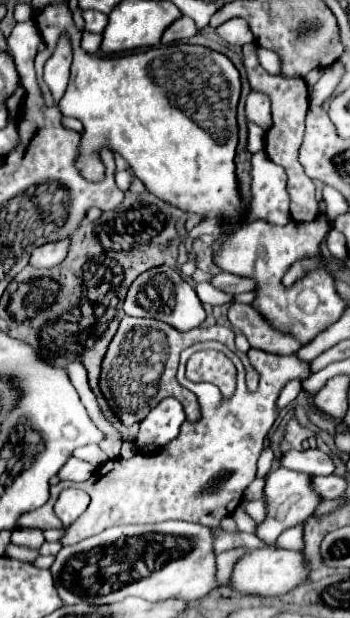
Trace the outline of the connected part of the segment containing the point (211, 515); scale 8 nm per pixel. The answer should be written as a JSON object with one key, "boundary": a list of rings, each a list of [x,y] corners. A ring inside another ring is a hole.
{"boundary":[[[203,342],[195,344],[181,352],[181,364],[177,372],[177,380],[185,388],[193,388],[191,392],[199,398],[201,404],[201,420],[191,424],[185,422],[181,426],[181,434],[165,446],[159,454],[137,454],[131,460],[109,460],[87,482],[59,482],[51,486],[51,498],[41,508],[27,512],[19,518],[19,526],[23,528],[63,528],[65,534],[59,540],[63,546],[77,544],[99,530],[117,524],[147,524],[147,522],[163,522],[163,520],[189,520],[205,526],[219,526],[219,522],[233,514],[235,508],[243,500],[243,490],[255,480],[257,460],[263,450],[263,440],[279,416],[277,398],[283,386],[289,380],[307,380],[311,376],[309,362],[291,356],[269,354],[263,350],[251,348],[248,357],[259,373],[259,390],[245,390],[245,370],[235,352],[231,352],[221,342]],[[199,350],[219,350],[237,368],[237,390],[231,398],[225,398],[217,386],[209,382],[191,382],[185,378],[185,362],[193,352]],[[63,488],[81,488],[91,496],[89,508],[67,528],[53,512],[53,504]]]}

